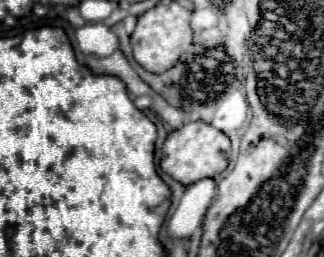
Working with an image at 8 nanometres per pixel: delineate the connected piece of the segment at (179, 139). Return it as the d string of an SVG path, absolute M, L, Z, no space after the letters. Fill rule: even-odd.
M192 122L186 124L180 130L174 130L168 134L164 146L162 146L162 158L160 168L170 174L174 180L182 182L184 186L190 186L202 178L214 178L220 172L226 170L230 158L230 140L224 132L212 128L206 122Z

